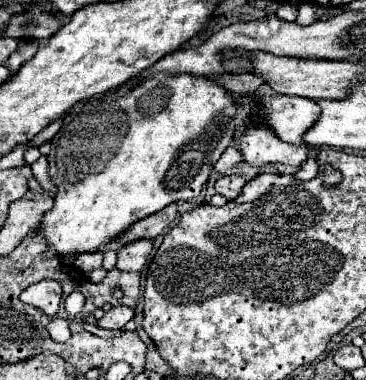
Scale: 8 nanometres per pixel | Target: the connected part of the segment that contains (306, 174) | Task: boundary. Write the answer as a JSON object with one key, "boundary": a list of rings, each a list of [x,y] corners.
{"boundary":[[[312,156],[312,160],[308,160],[308,164],[304,164],[304,166],[294,174],[294,178],[296,178],[296,180],[312,180],[316,174],[318,174],[318,166],[316,166],[316,160],[314,160],[314,156]]]}

